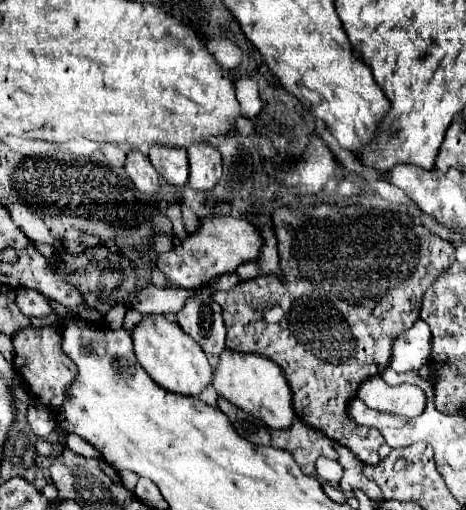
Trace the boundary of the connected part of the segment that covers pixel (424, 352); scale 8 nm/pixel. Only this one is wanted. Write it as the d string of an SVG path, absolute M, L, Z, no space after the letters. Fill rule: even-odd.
M416 320L410 330L400 332L392 344L390 368L394 372L418 370L430 362L430 326L424 320Z

